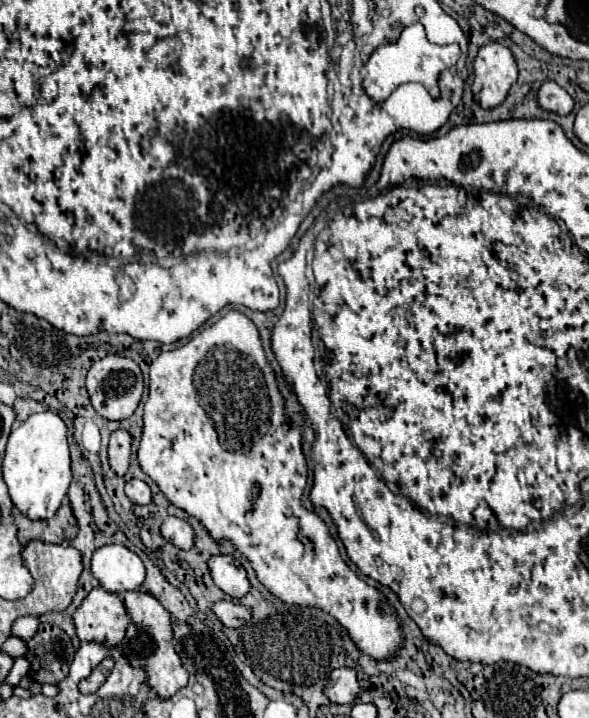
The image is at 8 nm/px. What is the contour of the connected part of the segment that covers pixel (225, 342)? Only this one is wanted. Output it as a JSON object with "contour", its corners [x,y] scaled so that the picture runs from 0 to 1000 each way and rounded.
{"contour":[[[389,433],[382,442],[375,442],[368,450],[362,450],[358,455],[351,455],[348,461],[334,464],[321,478],[301,483],[297,489],[284,489],[273,492],[260,506],[256,506],[256,519],[253,519],[256,531],[253,531],[253,556],[246,561],[246,595],[243,595],[243,609],[239,609],[239,620],[233,628],[233,639],[239,653],[273,678],[277,689],[304,709],[317,712],[324,720],[334,720],[355,740],[355,745],[362,751],[389,751],[413,773],[419,773],[419,779],[426,781],[436,806],[477,837],[491,840],[491,843],[535,843],[545,845],[548,851],[562,854],[582,873],[589,873],[596,890],[606,896],[610,904],[616,904],[623,912],[637,915],[637,918],[660,918],[674,904],[677,896],[684,890],[684,879],[677,876],[677,862],[671,859],[671,854],[660,857],[647,857],[643,845],[650,840],[650,829],[626,818],[613,804],[606,804],[593,787],[586,787],[586,781],[576,773],[572,756],[562,751],[552,728],[535,717],[525,714],[521,709],[511,706],[511,689],[514,681],[521,675],[521,645],[518,636],[511,631],[511,603],[508,597],[501,597],[497,592],[484,592],[484,578],[480,578],[480,558],[477,550],[470,545],[470,533],[467,533],[467,522],[453,506],[453,497],[447,492],[443,475],[440,475],[440,461],[436,455],[406,433]]]}

